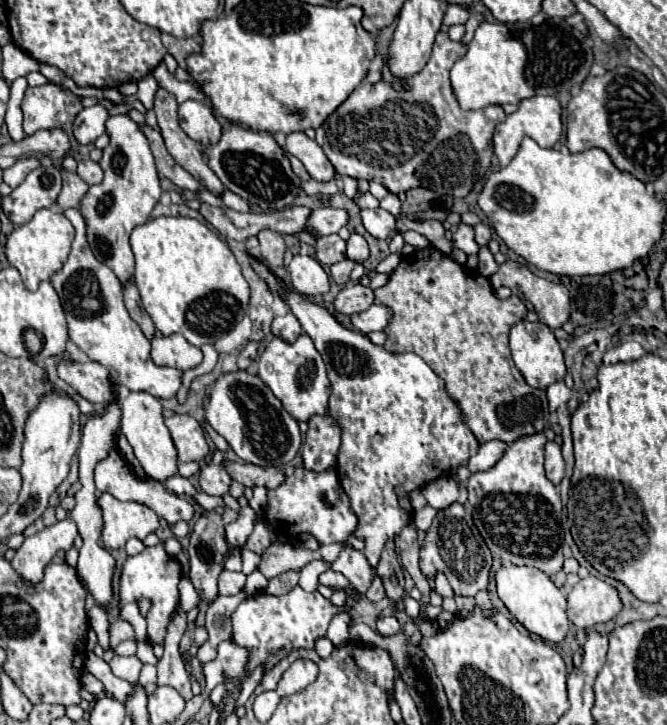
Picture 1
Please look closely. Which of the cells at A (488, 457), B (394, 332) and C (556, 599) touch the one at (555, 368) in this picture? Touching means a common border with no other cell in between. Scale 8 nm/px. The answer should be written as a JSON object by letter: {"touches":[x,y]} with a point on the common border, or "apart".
{"A":"apart","B":{"touches":[514,361]},"C":"apart"}

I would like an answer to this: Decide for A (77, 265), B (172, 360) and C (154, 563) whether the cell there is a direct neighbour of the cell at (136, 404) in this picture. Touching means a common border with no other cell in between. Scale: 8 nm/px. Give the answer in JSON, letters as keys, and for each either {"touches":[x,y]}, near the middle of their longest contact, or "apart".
{"A":{"touches":[145,392]},"B":"apart","C":"apart"}

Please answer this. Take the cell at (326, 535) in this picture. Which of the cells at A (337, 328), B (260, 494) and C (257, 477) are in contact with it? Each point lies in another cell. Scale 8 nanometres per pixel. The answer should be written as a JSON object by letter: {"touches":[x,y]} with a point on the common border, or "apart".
{"A":{"touches":[353,515]},"B":{"touches":[266,505]},"C":{"touches":[279,484]}}

